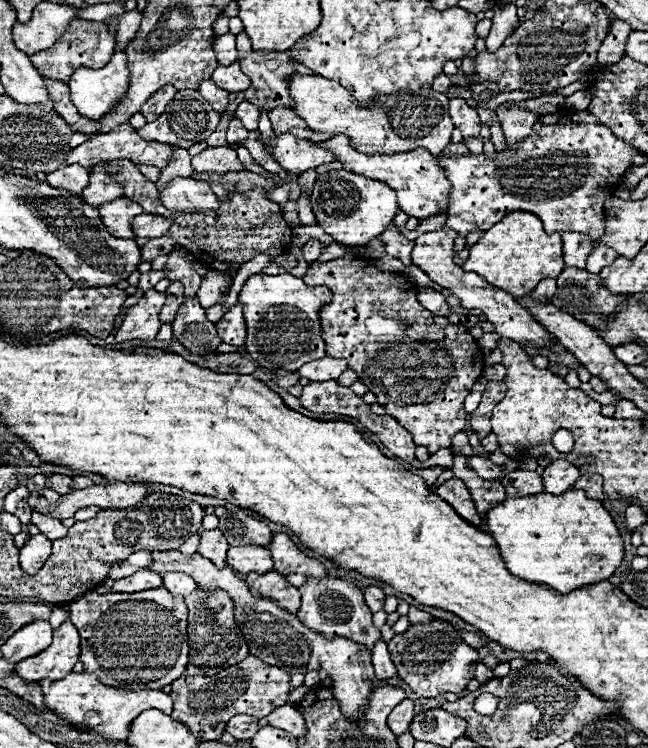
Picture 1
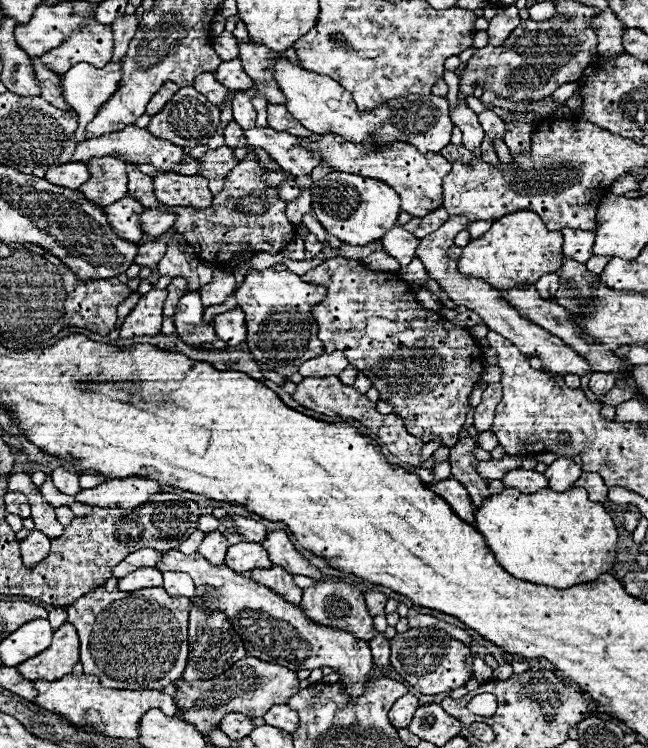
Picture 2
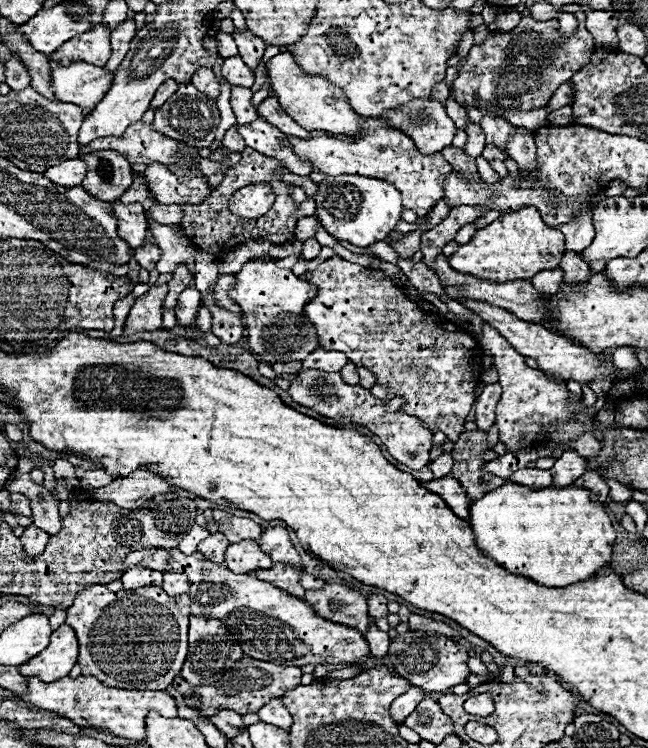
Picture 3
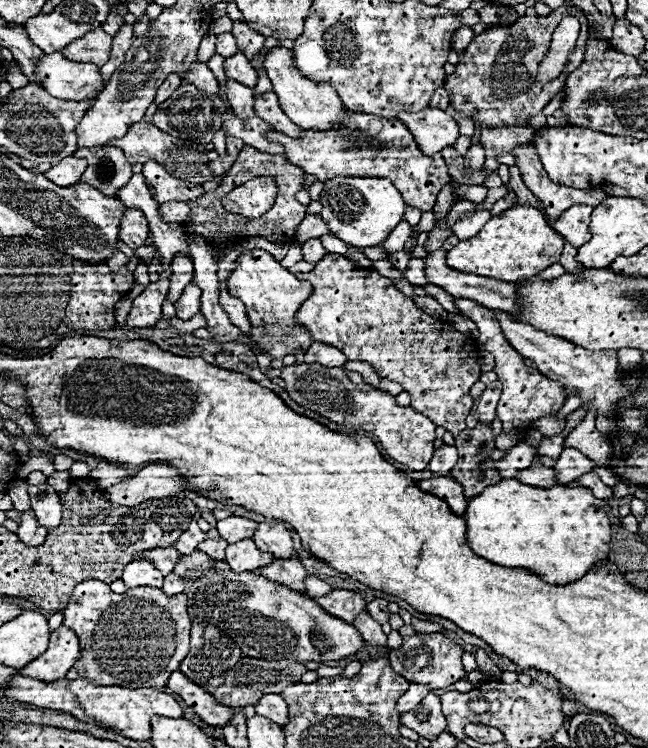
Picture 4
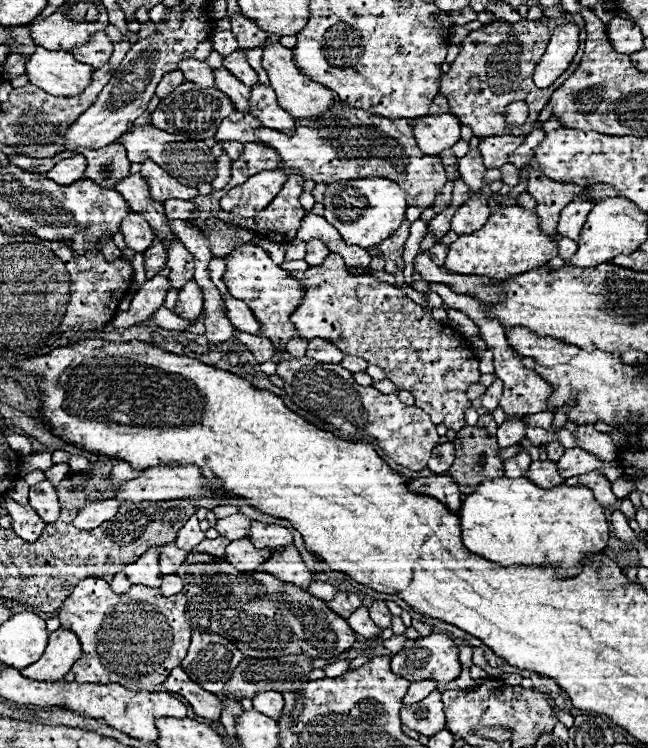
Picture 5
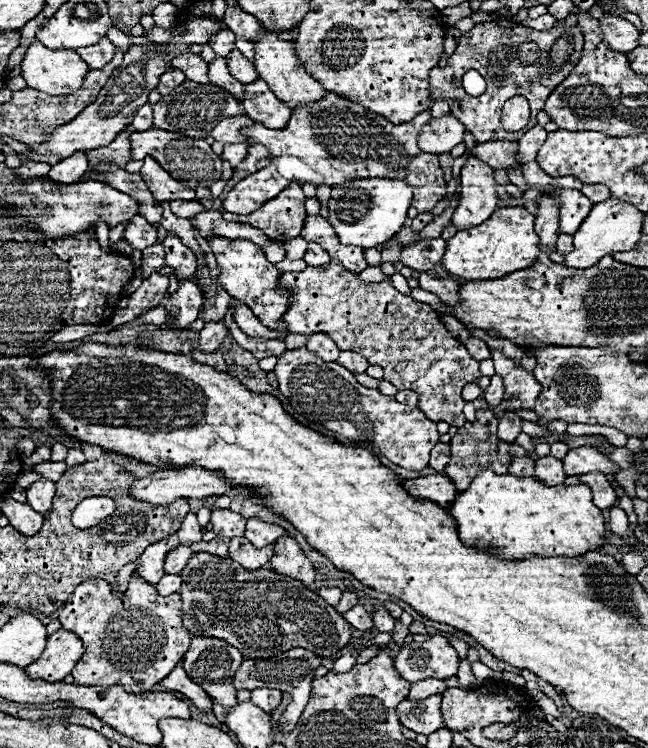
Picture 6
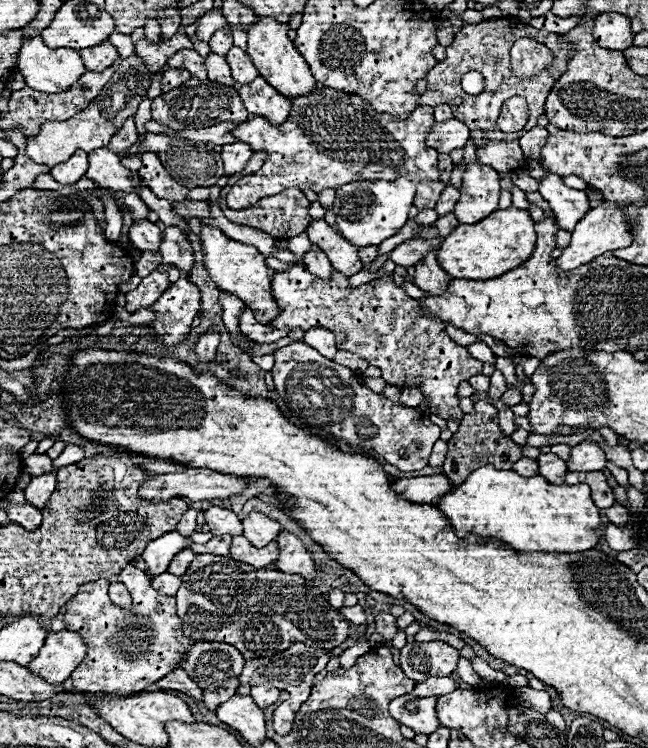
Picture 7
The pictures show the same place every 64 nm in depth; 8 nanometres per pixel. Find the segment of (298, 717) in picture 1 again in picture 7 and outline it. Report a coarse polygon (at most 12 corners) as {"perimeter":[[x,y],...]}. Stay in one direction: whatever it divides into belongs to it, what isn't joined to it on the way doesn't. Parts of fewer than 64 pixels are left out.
{"perimeter":[[270,684],[252,686],[254,702],[264,710],[278,700],[280,690]]}

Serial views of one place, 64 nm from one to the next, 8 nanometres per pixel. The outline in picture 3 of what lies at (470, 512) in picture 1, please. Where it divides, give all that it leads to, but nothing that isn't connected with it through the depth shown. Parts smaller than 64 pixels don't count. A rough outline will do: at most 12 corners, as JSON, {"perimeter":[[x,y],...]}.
{"perimeter":[[454,478],[424,482],[456,516],[470,520],[470,498]]}

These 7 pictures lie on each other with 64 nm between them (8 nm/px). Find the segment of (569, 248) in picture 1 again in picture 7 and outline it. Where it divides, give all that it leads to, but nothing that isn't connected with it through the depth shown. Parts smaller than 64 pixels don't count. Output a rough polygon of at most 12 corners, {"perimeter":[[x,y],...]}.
{"perimeter":[[548,170],[540,194],[560,228],[572,232],[590,210],[584,192]]}

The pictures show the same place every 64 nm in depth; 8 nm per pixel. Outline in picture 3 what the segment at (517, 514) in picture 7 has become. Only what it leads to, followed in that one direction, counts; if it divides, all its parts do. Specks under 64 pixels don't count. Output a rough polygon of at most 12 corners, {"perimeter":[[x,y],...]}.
{"perimeter":[[506,482],[472,504],[478,548],[566,588],[616,532],[580,488]]}

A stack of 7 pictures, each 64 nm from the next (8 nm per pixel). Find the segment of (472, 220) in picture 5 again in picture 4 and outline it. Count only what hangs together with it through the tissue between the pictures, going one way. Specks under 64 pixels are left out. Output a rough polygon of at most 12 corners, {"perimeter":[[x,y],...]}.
{"perimeter":[[474,212],[456,222],[454,236],[468,240],[484,222],[490,212]]}

